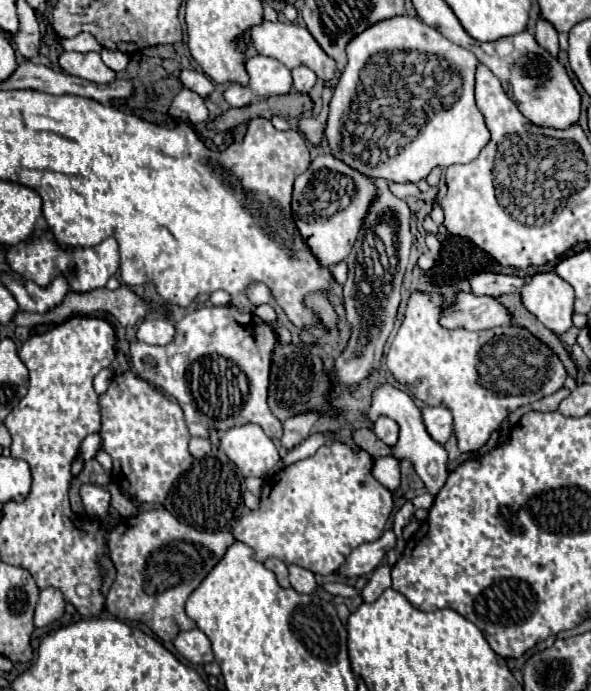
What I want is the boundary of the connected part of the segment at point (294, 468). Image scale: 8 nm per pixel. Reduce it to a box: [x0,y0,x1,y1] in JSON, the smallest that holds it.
[234,442,392,576]

